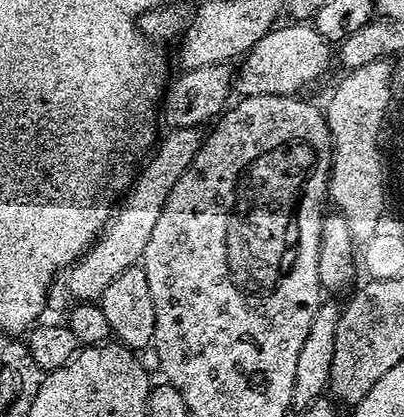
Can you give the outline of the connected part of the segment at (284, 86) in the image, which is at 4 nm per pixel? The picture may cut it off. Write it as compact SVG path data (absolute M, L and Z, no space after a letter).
M293 21L290 27L274 26L273 30L266 33L256 45L240 60L241 68L237 71L238 96L247 95L292 95L296 96L304 87L312 85L316 79L321 79L329 71L330 40L325 39L317 32L316 26L305 21Z

